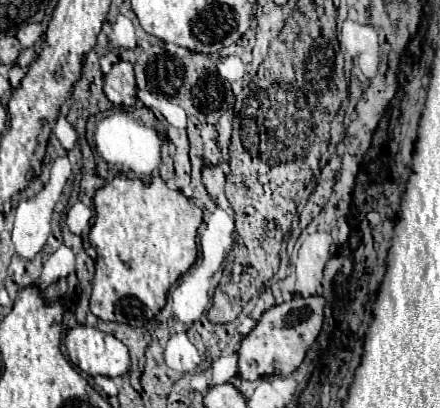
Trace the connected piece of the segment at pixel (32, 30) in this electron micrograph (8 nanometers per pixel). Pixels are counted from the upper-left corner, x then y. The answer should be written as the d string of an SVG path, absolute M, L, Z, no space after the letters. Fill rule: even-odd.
M23 24L17 30L17 40L21 42L23 48L33 48L35 42L43 36L43 28L41 24Z

